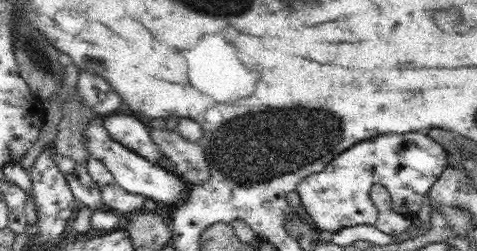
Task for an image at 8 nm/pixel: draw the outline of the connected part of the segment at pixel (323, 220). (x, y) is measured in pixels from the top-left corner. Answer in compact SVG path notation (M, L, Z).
M423 132L380 134L352 144L338 155L322 172L299 181L296 188L317 228L332 233L346 226L376 223L378 212L370 199L373 185L382 185L390 192L393 211L415 218L423 196L449 167L446 149Z

